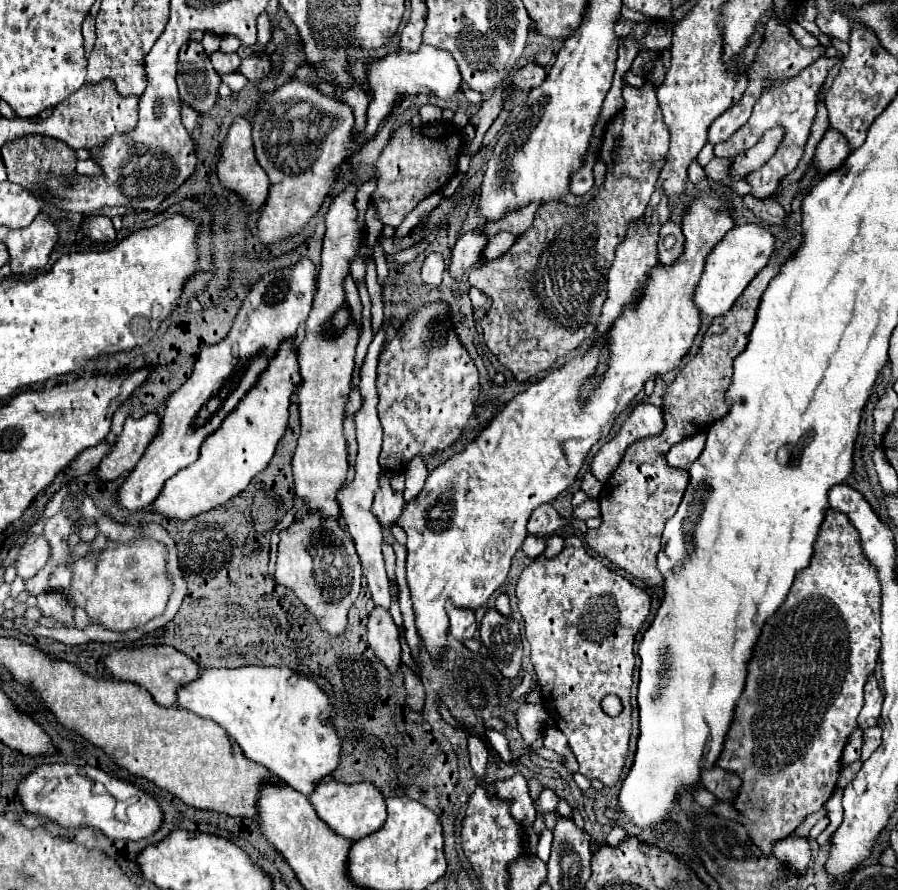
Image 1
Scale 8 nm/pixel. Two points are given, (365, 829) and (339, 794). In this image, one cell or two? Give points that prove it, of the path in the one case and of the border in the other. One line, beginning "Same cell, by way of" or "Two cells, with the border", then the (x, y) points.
Same cell, by way of (355, 810)

